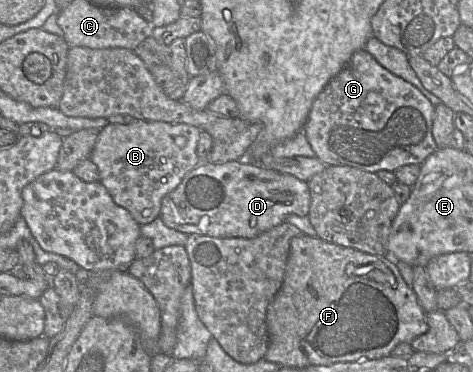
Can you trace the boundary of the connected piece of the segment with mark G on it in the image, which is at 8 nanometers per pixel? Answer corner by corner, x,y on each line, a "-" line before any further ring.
360,49
351,56
338,74
327,83
324,89
315,98
302,132
305,134
309,144
314,150
316,157
327,166
350,166
371,173
377,173
381,170
394,172
404,165
421,165
429,155
438,149
432,135
434,113
435,106
416,87
385,69
367,51

